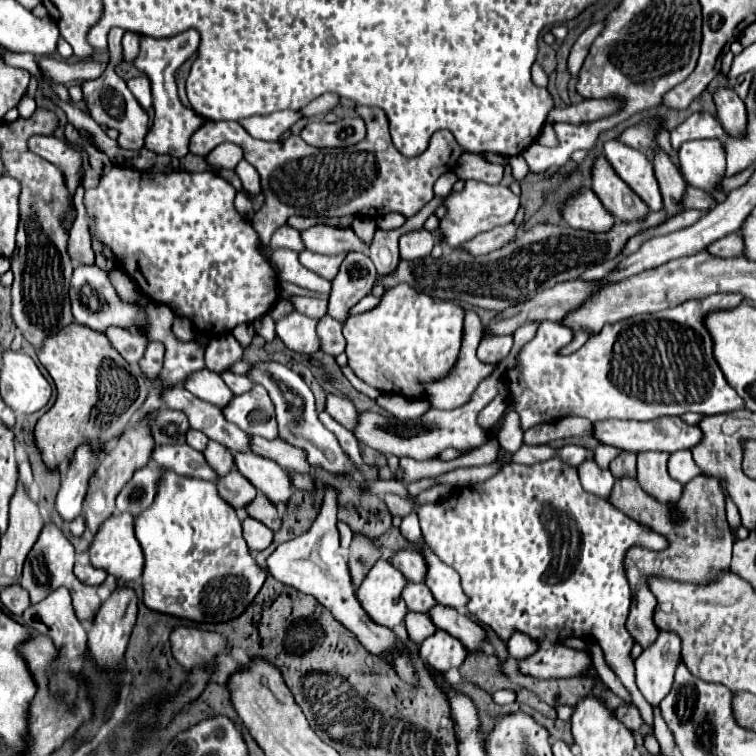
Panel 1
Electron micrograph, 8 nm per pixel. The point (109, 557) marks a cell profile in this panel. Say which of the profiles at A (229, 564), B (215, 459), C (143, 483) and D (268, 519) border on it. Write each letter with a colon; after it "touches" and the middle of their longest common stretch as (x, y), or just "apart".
A: touches (140, 548)
B: apart
C: touches (125, 512)
D: apart

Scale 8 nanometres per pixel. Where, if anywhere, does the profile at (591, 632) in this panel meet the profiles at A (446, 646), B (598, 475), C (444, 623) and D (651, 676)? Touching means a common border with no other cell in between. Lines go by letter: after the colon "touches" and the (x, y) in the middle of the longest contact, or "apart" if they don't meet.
A: apart
B: touches (584, 487)
C: touches (479, 623)
D: touches (638, 689)

